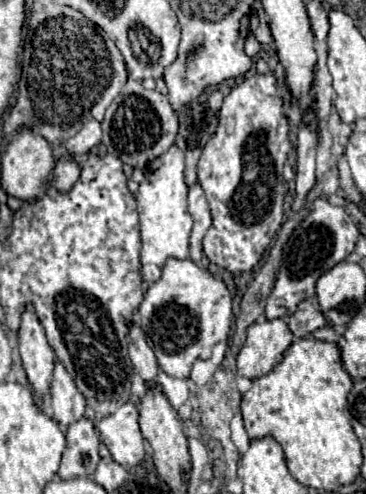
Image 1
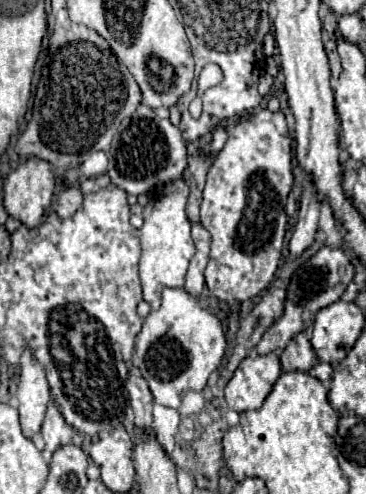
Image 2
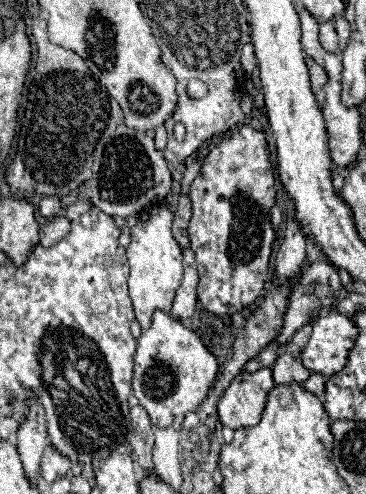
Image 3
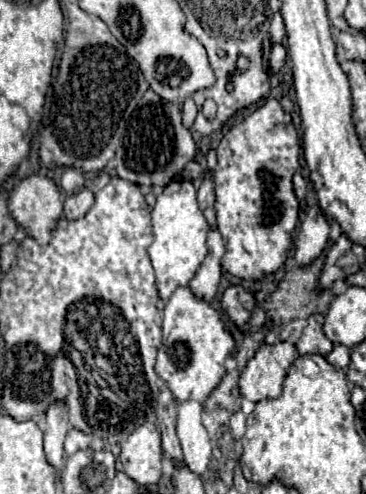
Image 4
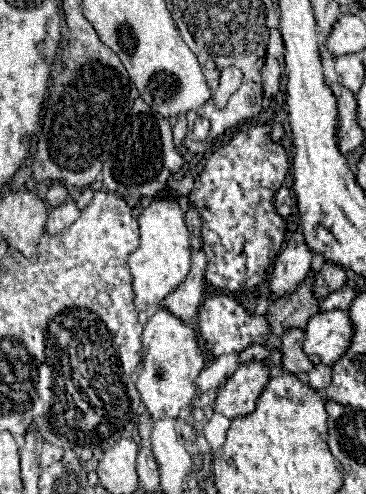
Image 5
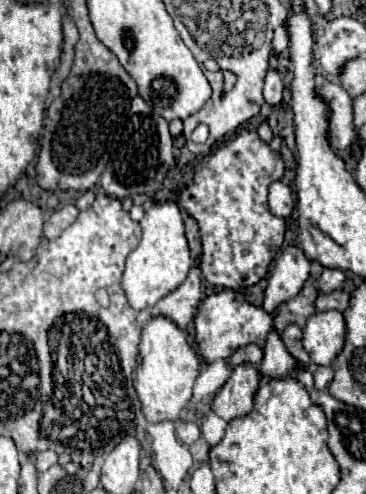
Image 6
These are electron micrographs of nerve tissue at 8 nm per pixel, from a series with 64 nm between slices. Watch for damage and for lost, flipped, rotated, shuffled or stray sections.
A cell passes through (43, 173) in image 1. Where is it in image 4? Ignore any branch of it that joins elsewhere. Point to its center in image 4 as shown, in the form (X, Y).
(36, 203)

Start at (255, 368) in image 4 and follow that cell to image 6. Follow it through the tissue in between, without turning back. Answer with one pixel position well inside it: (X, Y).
(236, 398)

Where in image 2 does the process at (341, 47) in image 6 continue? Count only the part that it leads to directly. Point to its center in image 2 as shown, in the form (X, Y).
(354, 27)

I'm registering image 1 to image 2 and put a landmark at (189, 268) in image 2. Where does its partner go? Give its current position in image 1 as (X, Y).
(189, 240)

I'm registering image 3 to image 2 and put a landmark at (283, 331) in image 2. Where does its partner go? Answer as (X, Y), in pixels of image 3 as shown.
(277, 343)

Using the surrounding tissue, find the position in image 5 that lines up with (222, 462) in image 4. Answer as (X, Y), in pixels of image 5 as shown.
(197, 476)

